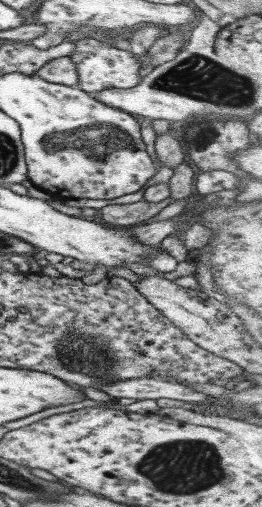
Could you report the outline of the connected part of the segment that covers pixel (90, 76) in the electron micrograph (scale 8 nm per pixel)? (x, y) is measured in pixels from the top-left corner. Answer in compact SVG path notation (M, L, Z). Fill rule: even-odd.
M87 37L83 40L74 41L75 50L70 54L70 61L76 68L76 87L86 93L90 91L100 91L108 88L131 88L139 81L138 69L140 65L136 60L136 55L125 46L112 47L106 45L101 39Z

